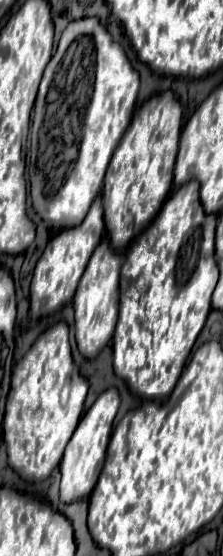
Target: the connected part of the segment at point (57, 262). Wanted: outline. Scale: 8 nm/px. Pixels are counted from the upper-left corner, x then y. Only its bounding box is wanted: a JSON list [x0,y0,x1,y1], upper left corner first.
[30,197,104,319]

